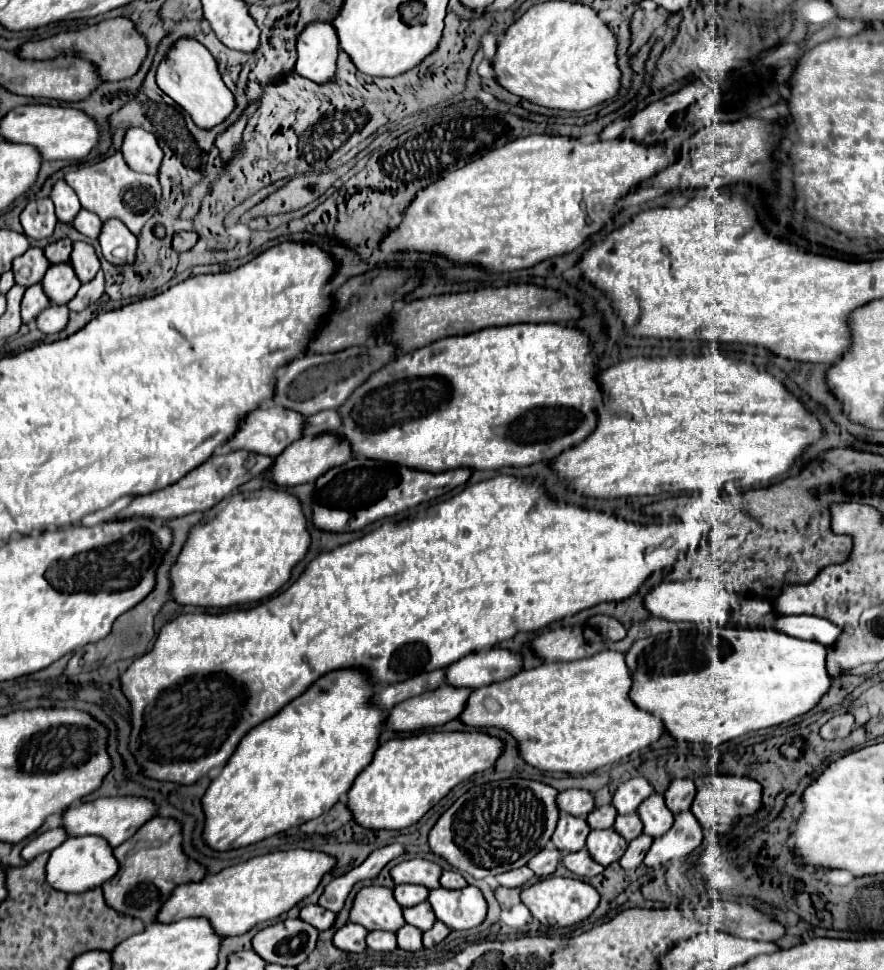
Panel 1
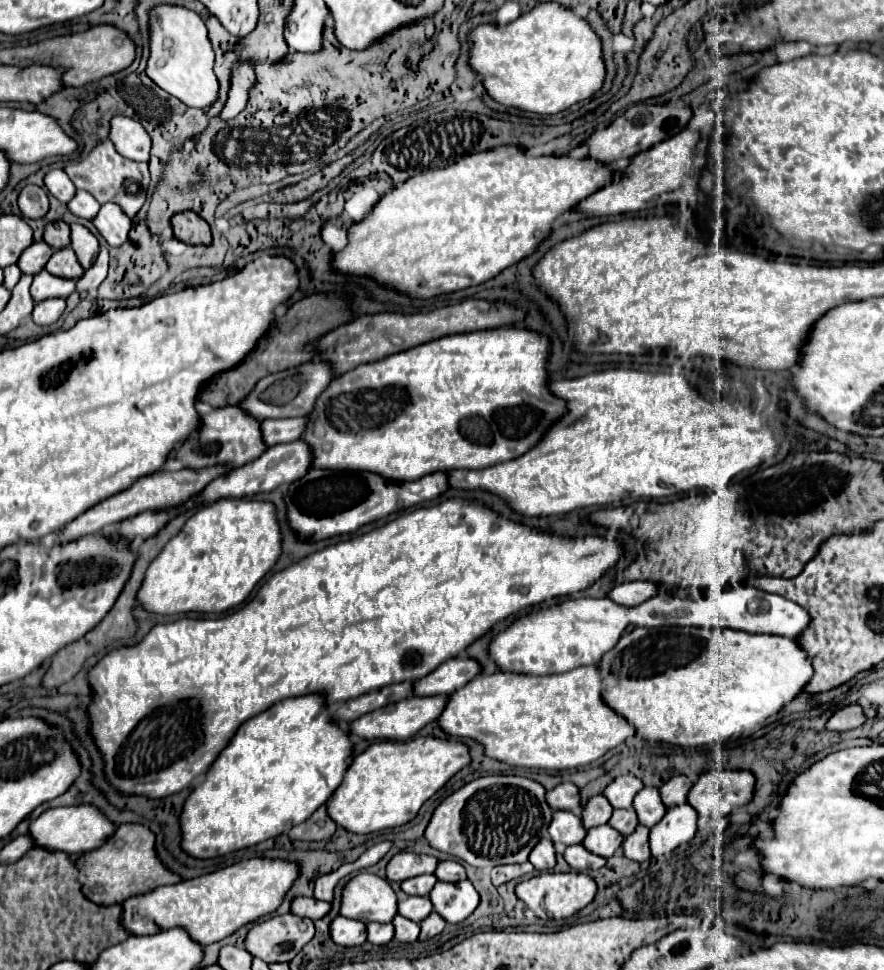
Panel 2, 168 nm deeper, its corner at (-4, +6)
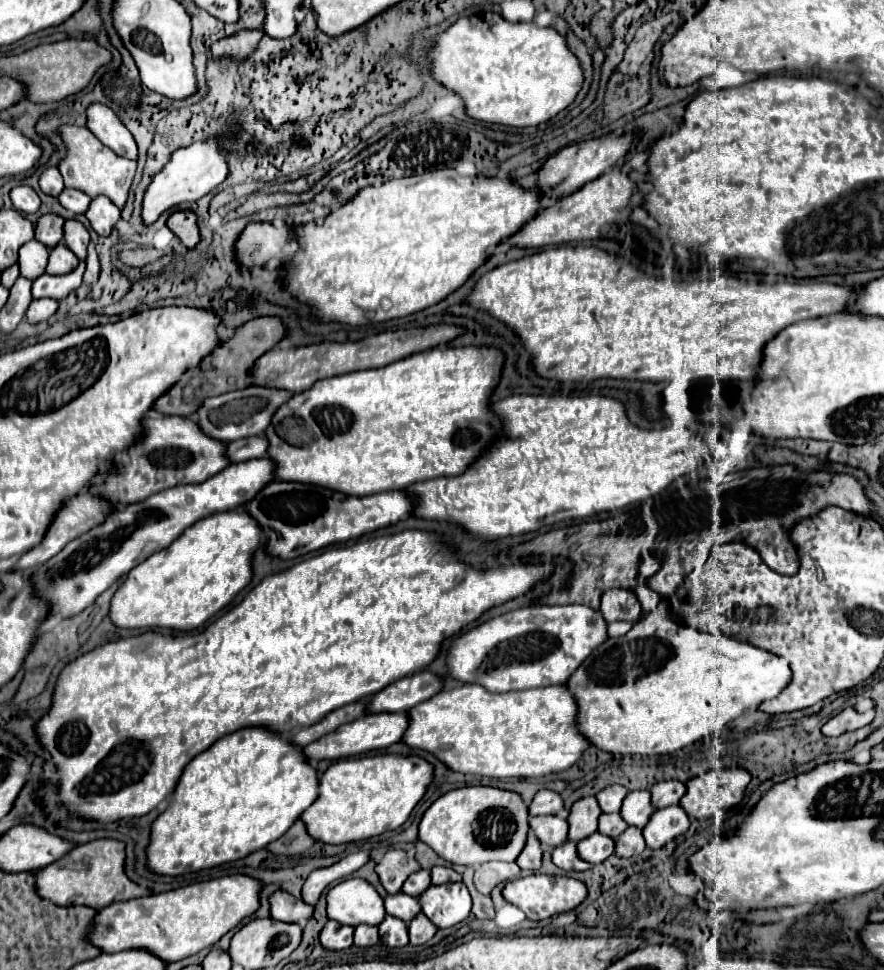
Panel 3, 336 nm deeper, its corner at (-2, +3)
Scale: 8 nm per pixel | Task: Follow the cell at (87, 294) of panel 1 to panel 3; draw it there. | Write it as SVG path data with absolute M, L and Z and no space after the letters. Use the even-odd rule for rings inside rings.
M95 243L89 245L89 255L87 255L87 271L83 275L83 283L93 285L99 279L101 273L101 265L99 265L99 255L95 251Z

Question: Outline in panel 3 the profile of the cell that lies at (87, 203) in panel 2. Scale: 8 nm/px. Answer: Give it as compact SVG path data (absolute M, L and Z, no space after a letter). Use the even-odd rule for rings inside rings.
M65 189L65 191L59 195L59 203L61 203L65 209L73 211L75 215L85 215L87 209L89 209L89 205L91 205L91 197L85 195L85 193L79 191L79 189Z

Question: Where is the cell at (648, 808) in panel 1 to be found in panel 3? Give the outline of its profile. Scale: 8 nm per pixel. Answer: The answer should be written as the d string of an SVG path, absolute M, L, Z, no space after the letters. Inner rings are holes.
M631 791L627 795L627 799L623 801L623 807L621 807L621 815L623 819L633 825L633 827L639 827L643 829L649 819L651 819L651 813L653 813L653 805L651 805L651 795L649 791Z

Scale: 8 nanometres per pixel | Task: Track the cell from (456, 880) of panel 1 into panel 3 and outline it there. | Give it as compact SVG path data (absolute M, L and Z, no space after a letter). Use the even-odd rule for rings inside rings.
M433 867L431 869L431 879L433 879L435 885L443 885L443 883L461 881L461 875L457 871L453 871L451 867Z

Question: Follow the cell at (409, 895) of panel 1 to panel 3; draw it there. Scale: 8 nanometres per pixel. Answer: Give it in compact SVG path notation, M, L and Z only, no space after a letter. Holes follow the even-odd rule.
M421 869L421 871L413 873L413 875L405 881L405 885L403 885L401 891L407 893L407 895L411 895L411 897L419 897L423 891L427 891L429 885L431 885L431 875L429 875L429 871Z

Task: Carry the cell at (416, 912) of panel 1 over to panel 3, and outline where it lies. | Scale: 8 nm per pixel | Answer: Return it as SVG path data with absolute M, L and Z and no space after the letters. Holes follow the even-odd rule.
M395 893L395 895L387 895L385 897L385 909L389 915L409 923L411 919L415 919L421 913L421 905L415 897L405 895L405 893Z

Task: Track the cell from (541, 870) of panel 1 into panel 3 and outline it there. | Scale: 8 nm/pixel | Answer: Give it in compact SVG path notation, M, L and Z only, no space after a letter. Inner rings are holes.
M531 833L527 837L527 847L521 851L517 863L521 869L525 871L539 871L541 869L541 859L543 859L543 851L541 851L541 843L539 839L535 839L535 835Z

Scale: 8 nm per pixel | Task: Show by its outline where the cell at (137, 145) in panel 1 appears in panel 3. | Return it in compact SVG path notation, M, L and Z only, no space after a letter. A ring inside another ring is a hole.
M101 103L89 105L87 127L111 151L115 151L121 157L137 161L137 143L131 131L123 123L119 123L119 117L107 105Z

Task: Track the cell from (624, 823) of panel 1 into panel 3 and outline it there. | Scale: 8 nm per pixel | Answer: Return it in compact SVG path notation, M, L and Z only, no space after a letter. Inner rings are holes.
M603 813L599 817L599 833L603 833L603 835L609 835L613 839L619 839L619 835L625 829L627 829L627 823L625 823L625 819L619 813L611 813L611 815Z

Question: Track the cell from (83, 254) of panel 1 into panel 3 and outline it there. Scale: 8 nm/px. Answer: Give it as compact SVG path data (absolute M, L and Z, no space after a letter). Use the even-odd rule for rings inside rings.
M75 219L65 221L63 231L65 231L63 243L65 243L71 251L75 251L75 255L77 255L79 261L85 261L85 259L87 259L87 245L89 245L89 241L91 241L91 239L89 239L89 231L87 231L79 221L75 221Z

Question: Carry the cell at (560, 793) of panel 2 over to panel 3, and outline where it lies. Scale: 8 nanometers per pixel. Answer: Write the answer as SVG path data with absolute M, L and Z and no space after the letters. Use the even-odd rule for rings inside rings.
M541 789L533 797L529 811L531 811L531 815L557 815L559 811L563 811L563 797L557 791Z

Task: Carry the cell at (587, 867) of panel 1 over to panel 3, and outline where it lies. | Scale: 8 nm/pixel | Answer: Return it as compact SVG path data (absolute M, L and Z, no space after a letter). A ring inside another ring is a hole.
M567 841L563 843L561 847L557 847L553 851L553 863L565 871L585 871L585 869L591 869L591 863L583 861L579 855L577 855L577 843L573 841Z

